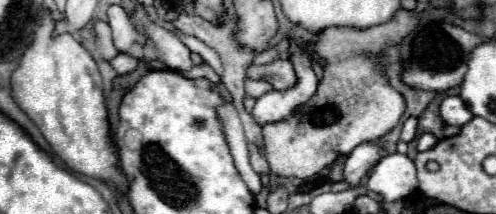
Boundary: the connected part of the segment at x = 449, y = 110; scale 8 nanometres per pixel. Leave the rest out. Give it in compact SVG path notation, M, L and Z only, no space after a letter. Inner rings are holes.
M452 95L452 97L446 97L440 105L440 117L444 119L446 125L466 125L474 115L472 111L468 109L468 105L458 97L458 95Z

